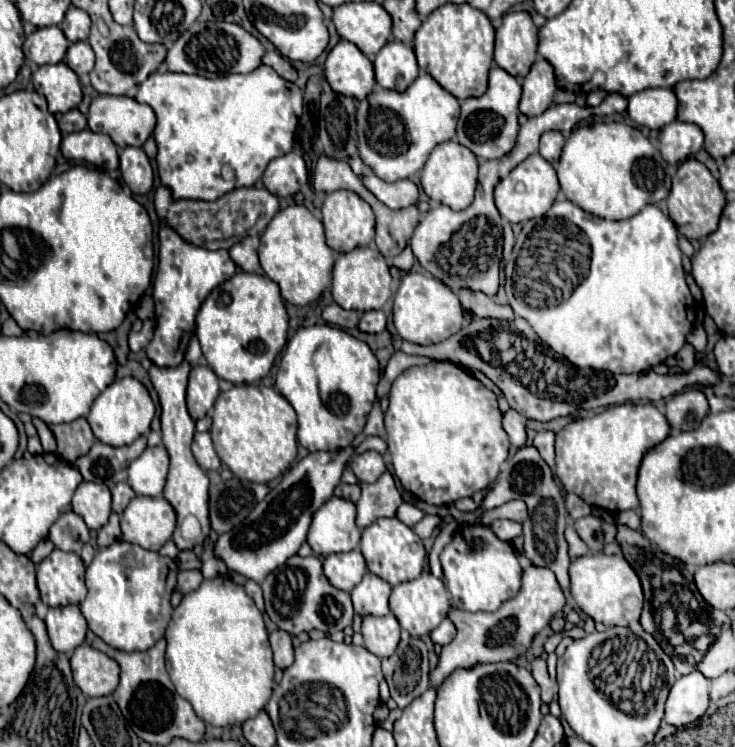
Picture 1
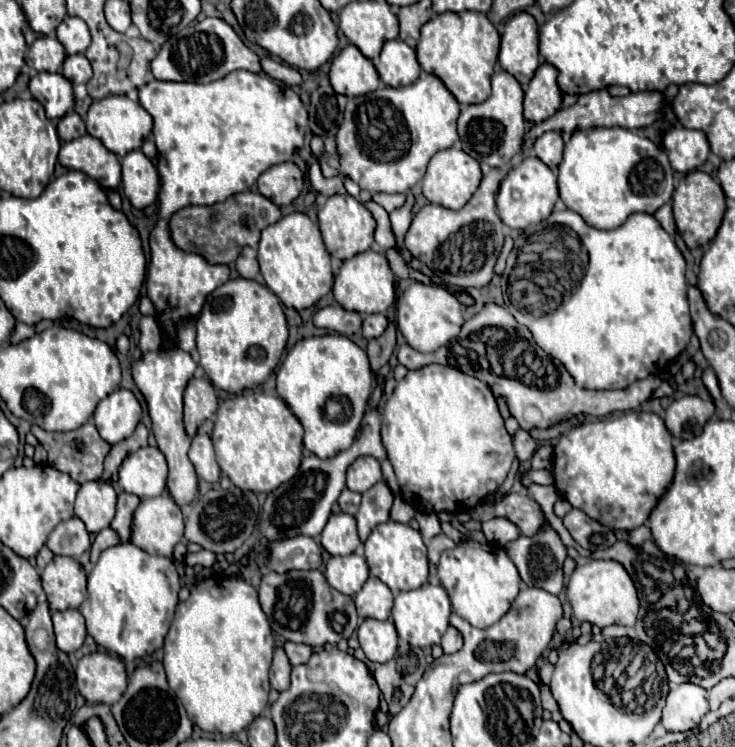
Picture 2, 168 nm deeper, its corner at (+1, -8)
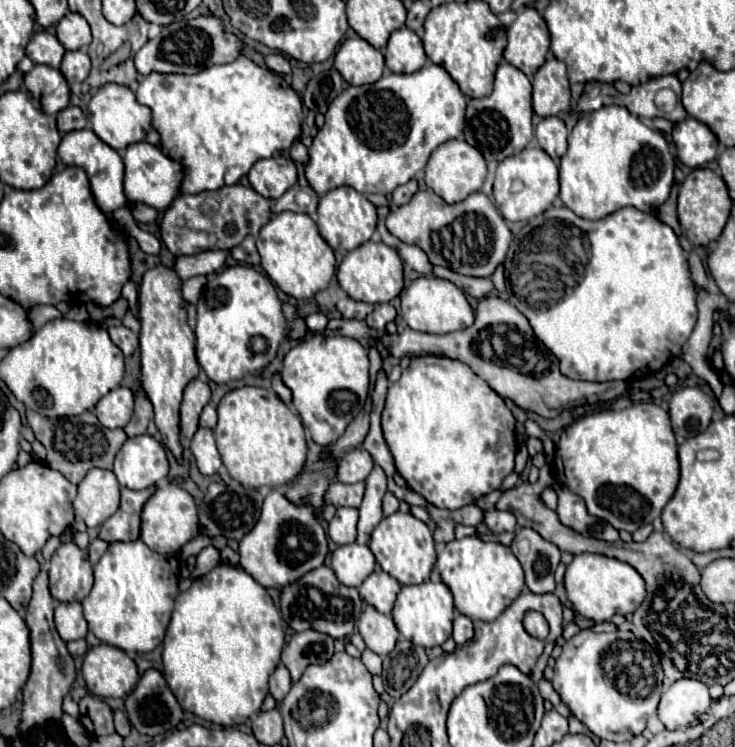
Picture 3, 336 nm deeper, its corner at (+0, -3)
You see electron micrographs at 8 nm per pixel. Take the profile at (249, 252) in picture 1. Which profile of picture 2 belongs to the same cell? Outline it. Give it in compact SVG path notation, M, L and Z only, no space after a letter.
M244 248L240 256L236 258L236 270L242 278L256 278L258 274L258 260L256 260L256 250L254 248Z

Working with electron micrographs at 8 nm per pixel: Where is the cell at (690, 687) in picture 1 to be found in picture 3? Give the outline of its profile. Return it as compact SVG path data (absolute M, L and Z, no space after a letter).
M679 679L661 695L659 719L673 731L691 725L699 719L711 705L709 689L705 683L695 679Z

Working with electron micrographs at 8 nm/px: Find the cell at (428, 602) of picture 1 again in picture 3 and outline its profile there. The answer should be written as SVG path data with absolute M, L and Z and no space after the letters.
M419 583L419 585L407 585L401 587L397 601L395 601L395 609L393 609L393 619L397 623L399 633L409 639L413 645L419 647L437 647L443 645L449 637L451 637L451 623L453 623L453 597L447 585L443 583Z

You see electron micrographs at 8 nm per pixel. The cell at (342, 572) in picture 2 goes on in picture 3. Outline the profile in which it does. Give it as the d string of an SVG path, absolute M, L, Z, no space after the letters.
M351 543L331 553L331 567L343 585L359 587L375 569L375 557L367 545Z

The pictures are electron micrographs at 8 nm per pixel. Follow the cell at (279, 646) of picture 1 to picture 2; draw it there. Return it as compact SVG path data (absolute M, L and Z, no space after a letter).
M276 648L274 650L274 662L272 662L272 670L270 670L270 684L276 690L286 690L290 684L290 670L292 664L284 652L284 648Z

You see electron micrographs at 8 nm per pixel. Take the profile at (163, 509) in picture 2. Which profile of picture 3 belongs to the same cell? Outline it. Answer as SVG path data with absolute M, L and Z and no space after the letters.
M165 483L159 485L153 497L145 503L143 513L141 513L141 541L157 551L157 553L167 553L173 555L177 553L187 541L199 535L199 523L197 523L197 503L191 493L181 489L175 483Z

